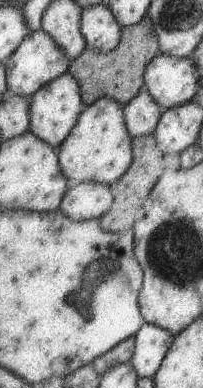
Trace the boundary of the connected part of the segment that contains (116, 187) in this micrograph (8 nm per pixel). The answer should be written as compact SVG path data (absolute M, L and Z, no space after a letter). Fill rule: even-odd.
M153 133L131 138L132 161L128 169L116 180L109 183L113 195L111 208L100 217L101 228L109 232L121 232L133 227L135 214L141 207L141 201L148 195L154 183L164 170L176 170L179 167L178 154L165 154L158 149Z

